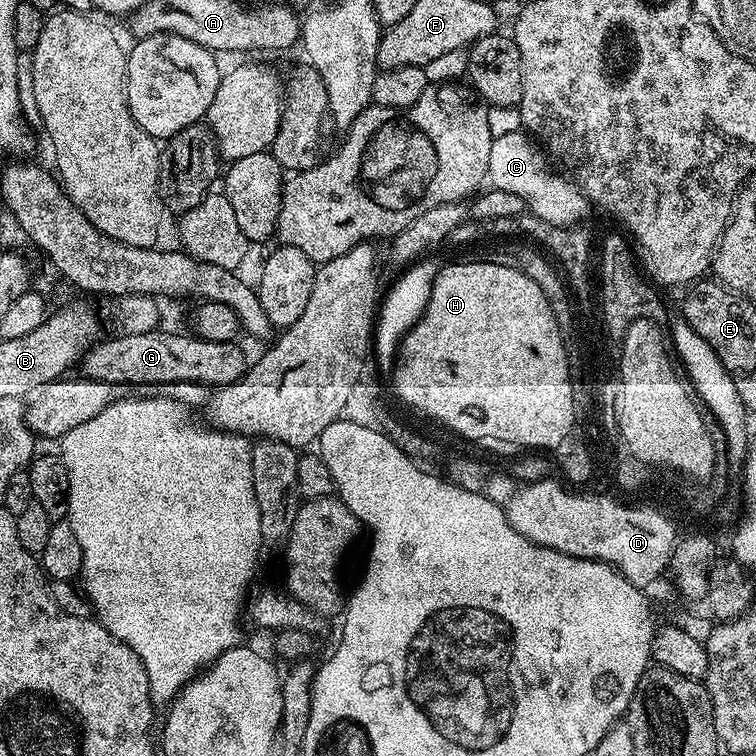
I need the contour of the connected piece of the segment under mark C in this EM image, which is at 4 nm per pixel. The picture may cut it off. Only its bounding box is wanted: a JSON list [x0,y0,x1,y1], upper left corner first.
[488,131,590,227]

